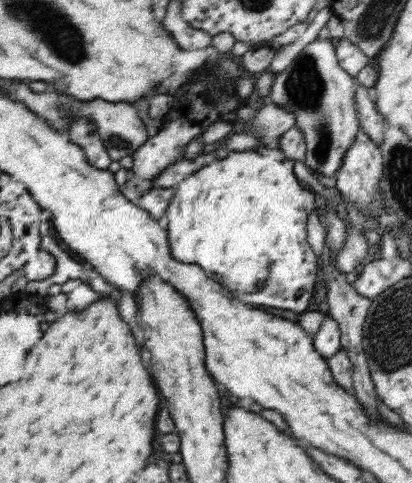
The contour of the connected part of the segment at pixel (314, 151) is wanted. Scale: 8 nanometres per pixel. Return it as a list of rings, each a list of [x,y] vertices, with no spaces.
[[[333,40],[328,41],[314,41],[309,45],[306,45],[304,49],[293,59],[293,61],[289,64],[289,66],[279,72],[274,74],[273,83],[271,84],[270,91],[270,99],[272,104],[276,105],[276,107],[280,107],[289,113],[294,115],[295,121],[294,126],[302,132],[302,136],[304,136],[304,159],[303,164],[310,170],[310,172],[320,179],[322,176],[326,176],[326,178],[336,178],[337,173],[340,169],[340,166],[343,164],[344,156],[347,154],[347,151],[351,148],[351,145],[355,142],[357,138],[358,132],[361,129],[359,125],[360,117],[358,116],[358,111],[356,108],[356,100],[355,95],[357,92],[357,82],[355,81],[355,77],[352,77],[352,74],[344,71],[339,64],[339,61],[336,59],[335,45]]]

